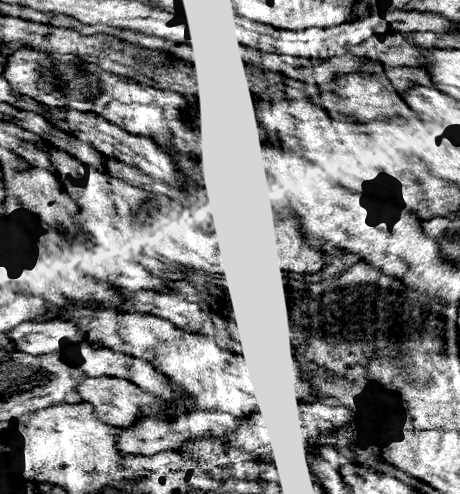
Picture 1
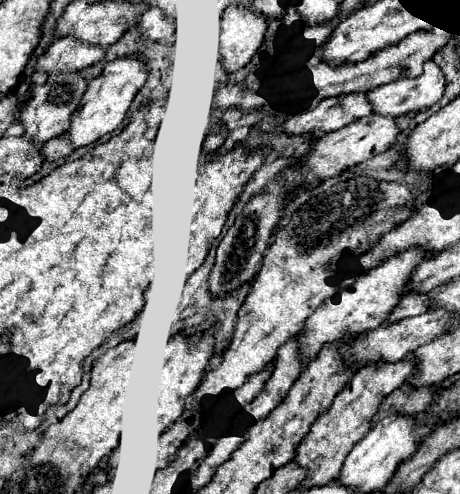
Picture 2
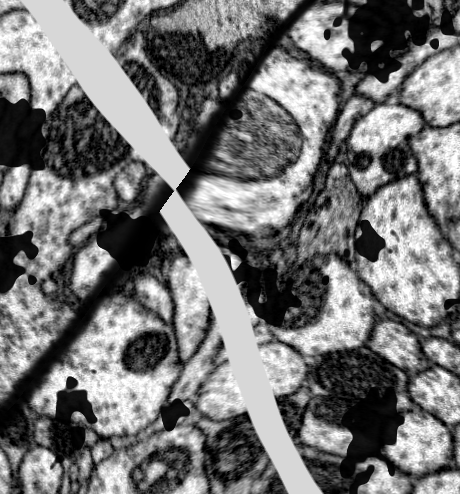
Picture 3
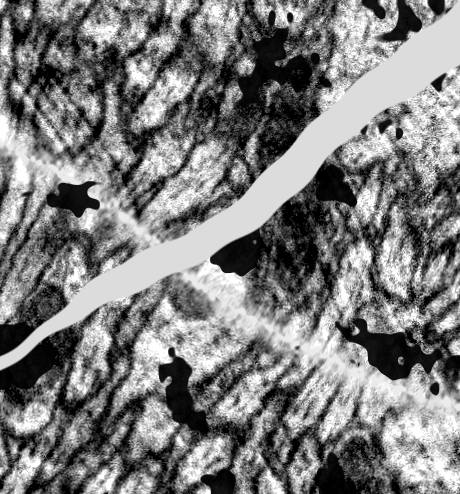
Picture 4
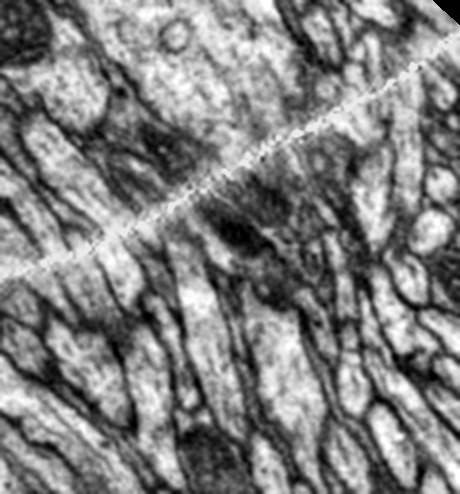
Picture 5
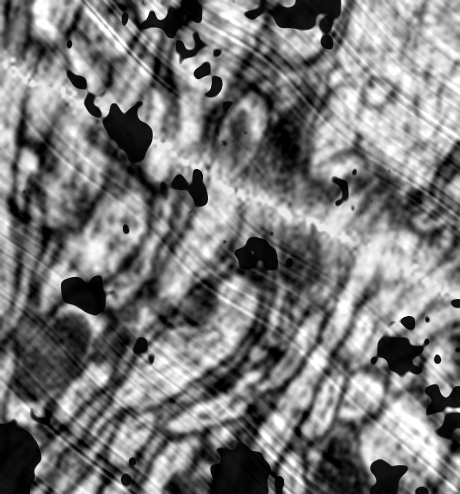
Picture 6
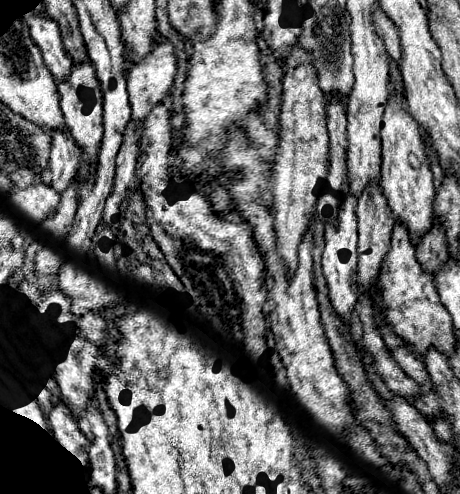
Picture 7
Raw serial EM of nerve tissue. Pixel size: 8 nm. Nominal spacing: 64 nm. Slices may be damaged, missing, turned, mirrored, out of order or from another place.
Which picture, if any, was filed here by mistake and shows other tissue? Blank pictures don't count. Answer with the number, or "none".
3

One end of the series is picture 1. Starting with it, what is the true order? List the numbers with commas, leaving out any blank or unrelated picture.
1, 4, 6, 5, 7, 2

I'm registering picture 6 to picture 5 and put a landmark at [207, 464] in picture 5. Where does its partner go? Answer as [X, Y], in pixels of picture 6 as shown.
[54, 349]

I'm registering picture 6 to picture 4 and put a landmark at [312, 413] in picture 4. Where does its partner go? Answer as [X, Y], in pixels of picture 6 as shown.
[306, 398]

